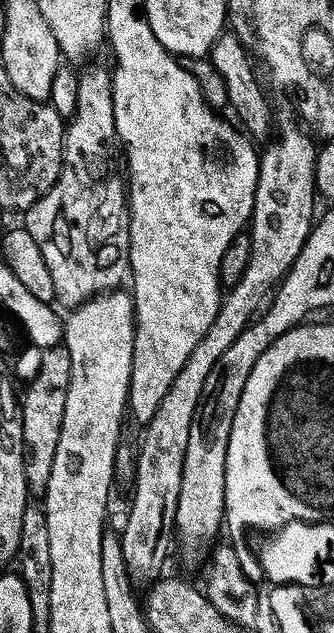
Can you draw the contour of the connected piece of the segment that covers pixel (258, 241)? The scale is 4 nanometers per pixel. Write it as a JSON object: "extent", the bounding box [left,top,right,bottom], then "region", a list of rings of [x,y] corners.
{"extent":[119,109,317,585],"region":[[[287,109],[278,110],[275,115],[275,129],[277,133],[279,131],[280,139],[270,140],[258,158],[255,205],[247,233],[250,239],[247,269],[240,281],[226,290],[219,313],[205,331],[203,341],[195,345],[195,353],[191,353],[183,369],[179,370],[167,389],[167,395],[159,402],[155,415],[143,427],[145,436],[137,454],[137,476],[131,484],[133,501],[129,505],[125,528],[119,531],[125,567],[129,570],[129,578],[137,585],[152,585],[166,574],[169,546],[175,543],[179,485],[183,485],[187,437],[191,433],[191,421],[195,417],[203,385],[207,382],[207,373],[211,373],[215,361],[227,353],[231,341],[235,341],[235,337],[239,337],[239,333],[243,333],[243,329],[250,326],[251,320],[262,310],[267,296],[289,271],[315,226],[313,213],[317,194],[314,165],[317,147],[308,134],[303,135],[304,130],[296,114]]]}

